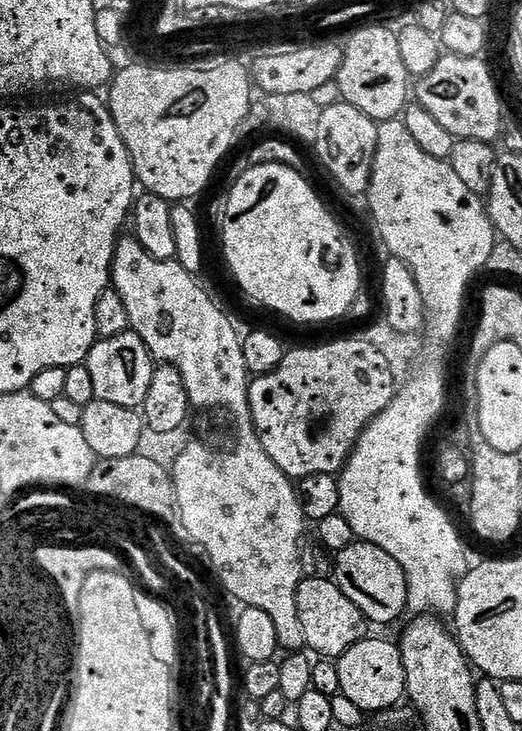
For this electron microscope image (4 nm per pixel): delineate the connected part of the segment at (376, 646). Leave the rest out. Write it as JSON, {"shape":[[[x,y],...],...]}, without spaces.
{"shape":[[[365,638],[343,652],[335,664],[336,680],[340,683],[341,694],[362,711],[377,714],[387,708],[396,707],[405,699],[406,674],[399,643]]]}

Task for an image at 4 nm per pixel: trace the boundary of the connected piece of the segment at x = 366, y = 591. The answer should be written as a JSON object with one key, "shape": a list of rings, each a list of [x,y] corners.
{"shape":[[[353,542],[346,546],[346,550],[335,553],[336,573],[334,579],[336,585],[362,610],[365,621],[376,624],[392,624],[400,615],[405,615],[408,606],[408,587],[406,586],[406,574],[386,550],[378,550],[378,546]]]}

